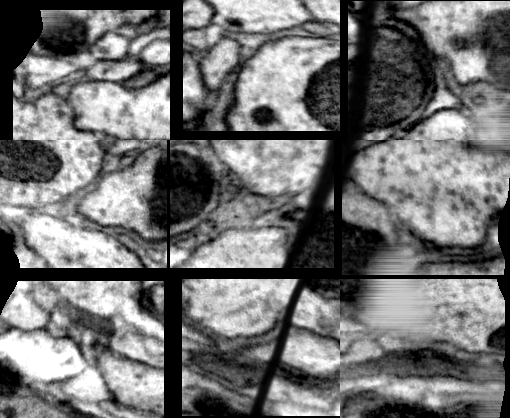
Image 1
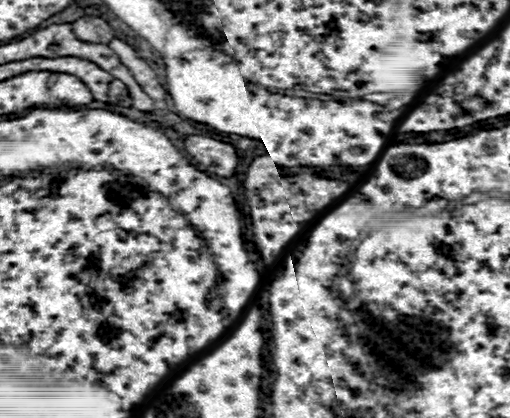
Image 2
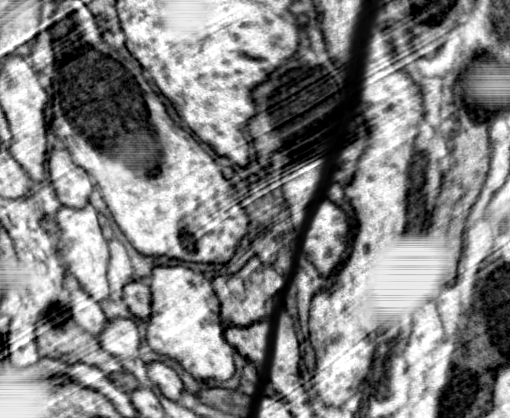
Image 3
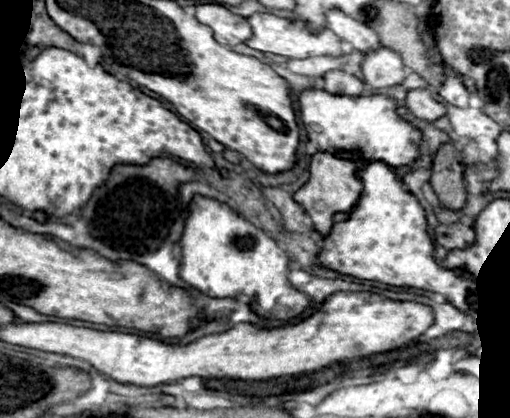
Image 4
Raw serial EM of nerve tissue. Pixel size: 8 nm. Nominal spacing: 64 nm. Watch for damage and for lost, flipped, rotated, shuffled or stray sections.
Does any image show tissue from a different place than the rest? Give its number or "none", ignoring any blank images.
2

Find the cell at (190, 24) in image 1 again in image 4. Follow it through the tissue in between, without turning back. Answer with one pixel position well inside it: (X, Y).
(363, 38)

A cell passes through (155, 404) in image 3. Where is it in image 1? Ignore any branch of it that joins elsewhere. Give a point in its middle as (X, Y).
(111, 47)

